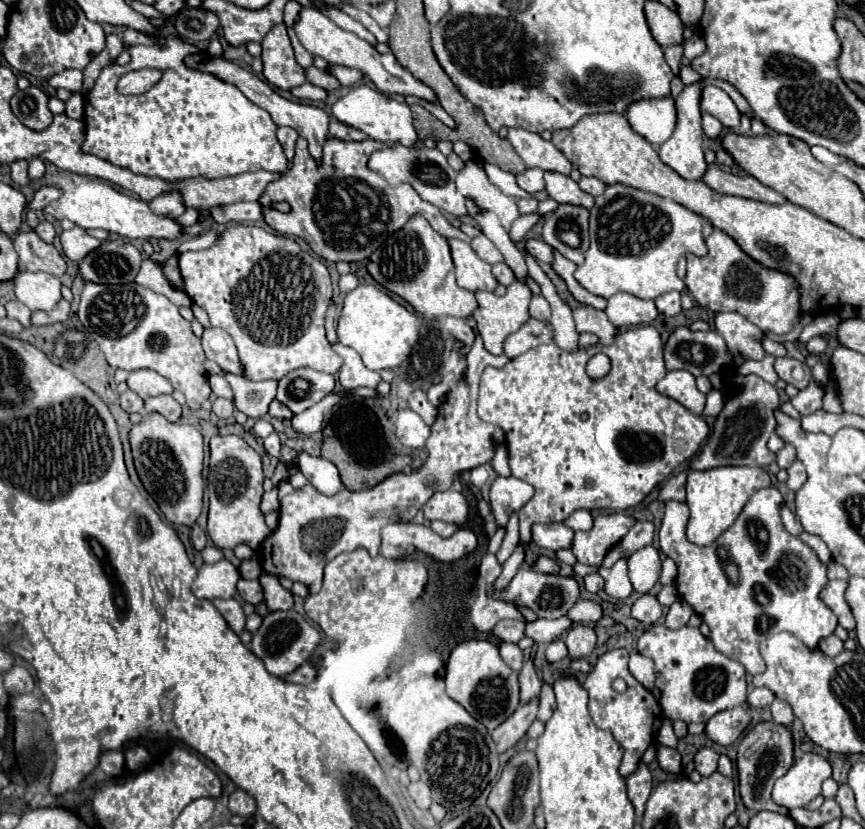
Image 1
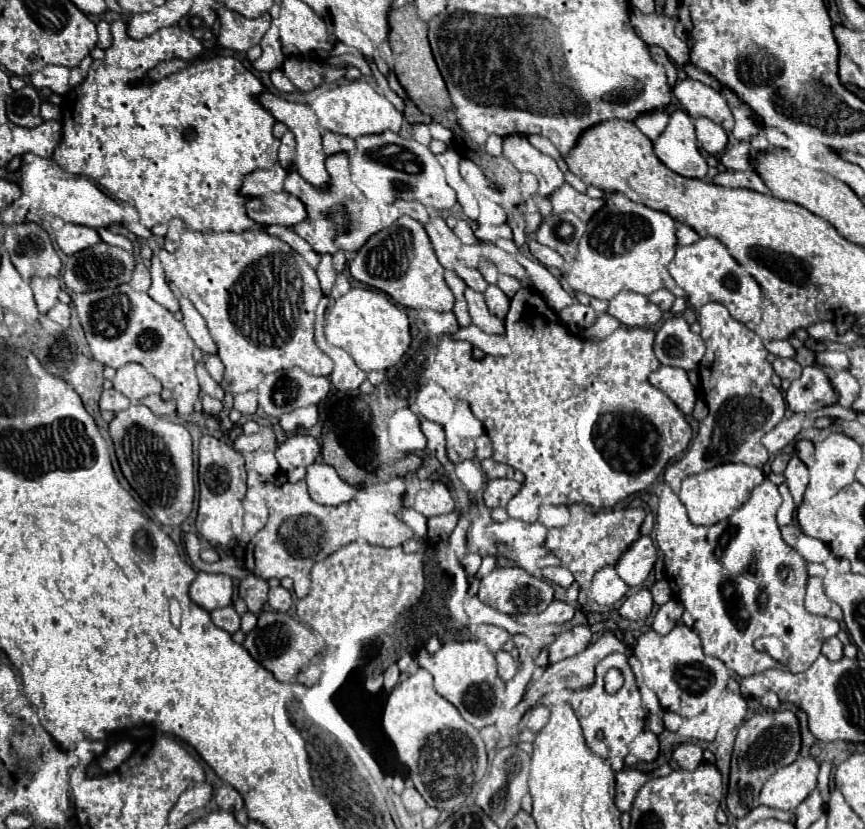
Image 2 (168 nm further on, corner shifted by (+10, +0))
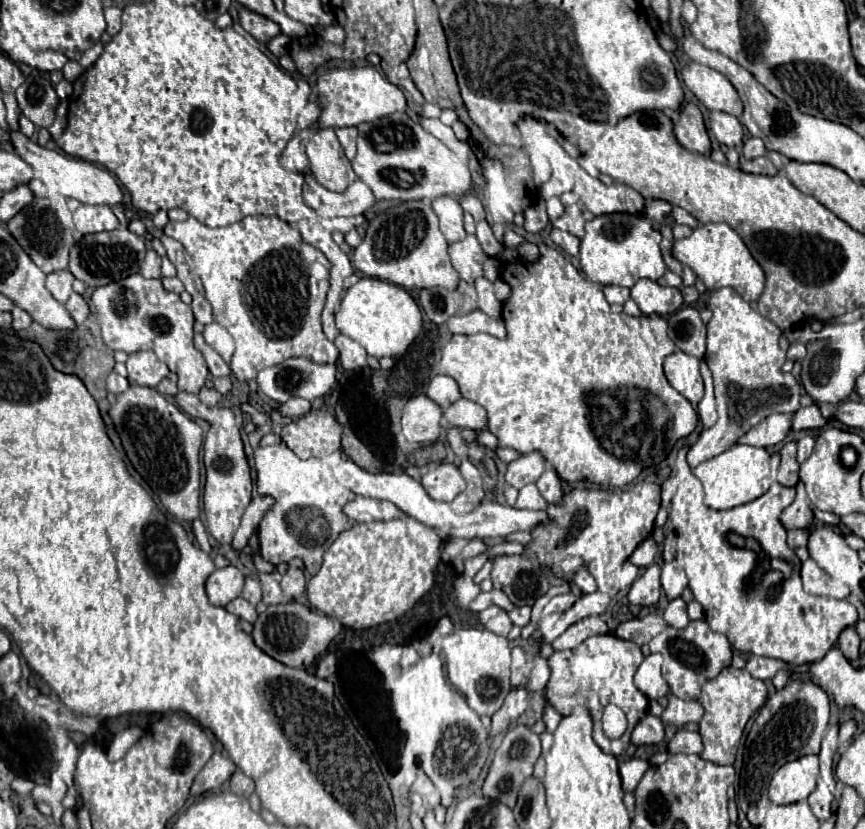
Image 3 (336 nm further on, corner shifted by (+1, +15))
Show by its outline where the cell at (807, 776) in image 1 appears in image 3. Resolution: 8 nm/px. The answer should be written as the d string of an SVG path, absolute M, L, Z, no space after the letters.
M815 754L801 756L783 764L769 784L769 800L773 804L793 804L807 800L815 790L819 776L819 758Z

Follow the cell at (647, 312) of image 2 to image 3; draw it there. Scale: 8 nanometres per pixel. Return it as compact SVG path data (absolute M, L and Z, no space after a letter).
M639 280L631 288L631 298L639 306L641 314L647 314L647 316L673 314L683 306L683 298L681 298L679 288L661 286L653 280Z

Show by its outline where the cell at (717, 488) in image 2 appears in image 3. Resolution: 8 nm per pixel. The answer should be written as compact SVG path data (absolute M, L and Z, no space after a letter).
M737 444L719 456L701 462L693 474L701 480L705 490L705 504L713 510L729 510L739 504L751 502L765 494L771 486L771 472L769 472L769 452L765 448L751 448L749 444Z

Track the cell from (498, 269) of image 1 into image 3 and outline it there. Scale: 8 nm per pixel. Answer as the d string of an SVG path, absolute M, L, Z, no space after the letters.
M481 220L481 222L477 224L475 236L477 236L477 240L479 240L479 244L481 244L481 248L483 248L483 252L485 252L487 256L497 256L499 252L503 252L501 242L493 236L491 226L489 226L485 220Z

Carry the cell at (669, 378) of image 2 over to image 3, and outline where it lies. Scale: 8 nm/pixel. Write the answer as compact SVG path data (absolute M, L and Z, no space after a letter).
M675 350L665 358L665 376L669 384L683 394L693 406L703 398L703 380L699 374L699 358L689 356L681 350Z

